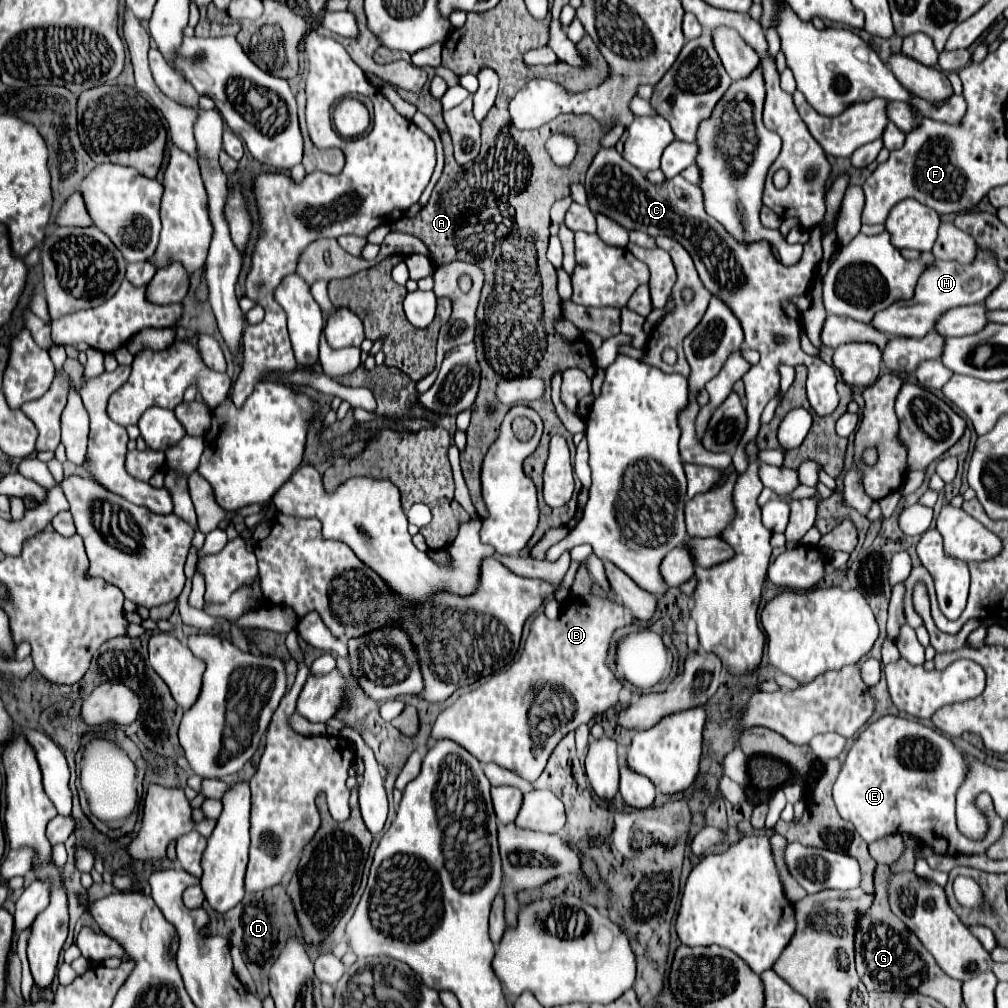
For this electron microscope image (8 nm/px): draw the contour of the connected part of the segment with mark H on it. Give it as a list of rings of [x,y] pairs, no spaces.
[[[977,249],[975,261],[971,261],[971,265],[959,265],[959,261],[935,259],[931,265],[925,267],[923,275],[919,277],[911,301],[897,301],[895,305],[887,307],[885,311],[875,315],[871,325],[889,337],[895,335],[925,337],[929,331],[935,329],[935,321],[947,309],[959,305],[985,303],[985,299],[999,287],[999,281],[1003,281],[1003,277],[1005,273],[1003,269],[999,269],[999,265],[995,265],[995,257],[991,257],[991,253],[983,253],[983,249]]]

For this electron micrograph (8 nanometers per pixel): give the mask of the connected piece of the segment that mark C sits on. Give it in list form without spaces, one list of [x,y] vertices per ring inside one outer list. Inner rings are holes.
[[[609,147],[609,149],[601,149],[597,153],[597,157],[593,159],[589,171],[587,171],[587,181],[585,181],[585,189],[587,189],[587,195],[589,195],[589,207],[593,213],[603,213],[607,217],[611,217],[613,221],[617,221],[619,225],[623,225],[625,229],[639,229],[643,233],[651,233],[653,237],[655,235],[667,235],[667,237],[673,237],[675,241],[679,241],[687,251],[689,255],[693,257],[695,261],[695,267],[697,267],[697,273],[705,285],[705,289],[719,297],[723,303],[727,303],[727,307],[735,313],[735,317],[739,319],[741,327],[743,327],[743,333],[745,333],[745,347],[747,349],[755,349],[759,351],[761,355],[761,361],[757,365],[753,365],[747,375],[743,375],[743,383],[745,383],[745,397],[747,397],[747,431],[743,435],[743,441],[739,443],[739,449],[733,453],[733,467],[737,473],[743,473],[747,469],[747,457],[743,453],[743,445],[753,439],[759,431],[759,417],[765,409],[765,405],[777,397],[779,393],[779,365],[805,365],[809,373],[809,403],[813,407],[813,411],[819,415],[819,417],[825,417],[825,415],[831,415],[837,405],[839,405],[839,393],[835,389],[837,385],[837,373],[831,365],[827,365],[823,359],[817,359],[817,357],[809,357],[803,349],[801,349],[801,313],[799,313],[799,307],[793,303],[793,297],[797,295],[805,295],[809,293],[811,285],[813,285],[813,279],[815,279],[815,265],[819,265],[821,261],[821,229],[815,227],[815,229],[809,229],[809,241],[805,243],[805,251],[803,251],[803,257],[799,263],[795,265],[789,265],[785,267],[781,261],[777,261],[772,246],[769,245],[769,241],[755,241],[751,245],[743,245],[739,241],[735,241],[735,237],[731,237],[723,225],[719,225],[713,217],[709,217],[703,209],[703,191],[699,189],[699,185],[693,185],[689,183],[685,177],[673,177],[669,181],[663,181],[661,185],[653,185],[649,183],[643,173],[639,169],[635,169],[633,165],[629,165],[619,153],[615,147]],[[773,335],[785,335],[787,341],[785,343],[775,343],[773,341]]]

